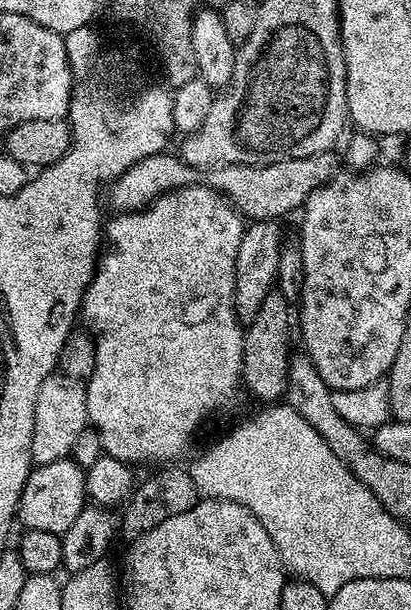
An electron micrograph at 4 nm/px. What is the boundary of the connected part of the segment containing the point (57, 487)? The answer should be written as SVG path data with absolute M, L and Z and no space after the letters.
M69 457L54 462L44 462L31 469L28 480L18 501L17 521L23 522L26 530L50 531L56 535L65 534L87 505L87 471Z

